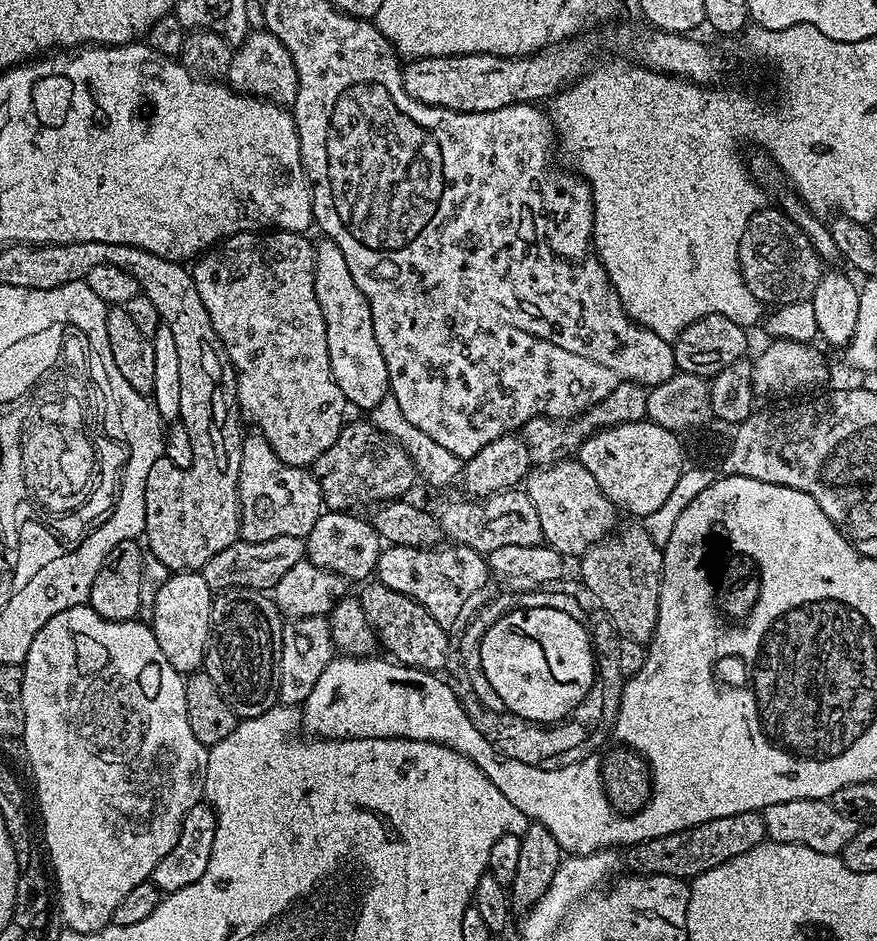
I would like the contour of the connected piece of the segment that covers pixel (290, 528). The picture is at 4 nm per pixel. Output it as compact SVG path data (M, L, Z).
M259 430L243 437L240 446L238 494L240 495L240 539L270 542L270 538L305 538L314 530L320 513L325 511L322 490L308 468L290 466L274 454L270 442Z

